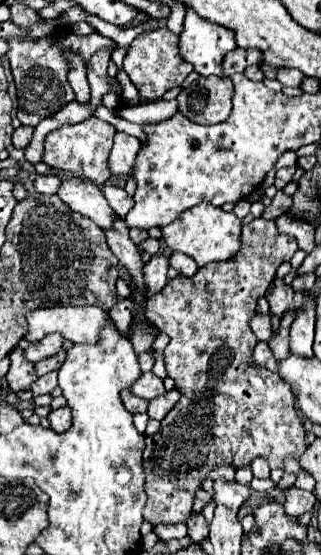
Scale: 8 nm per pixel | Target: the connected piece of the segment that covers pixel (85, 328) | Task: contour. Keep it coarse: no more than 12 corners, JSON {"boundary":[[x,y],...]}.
{"boundary":[[97,306],[37,308],[25,340],[59,332],[95,344],[107,320]]}

